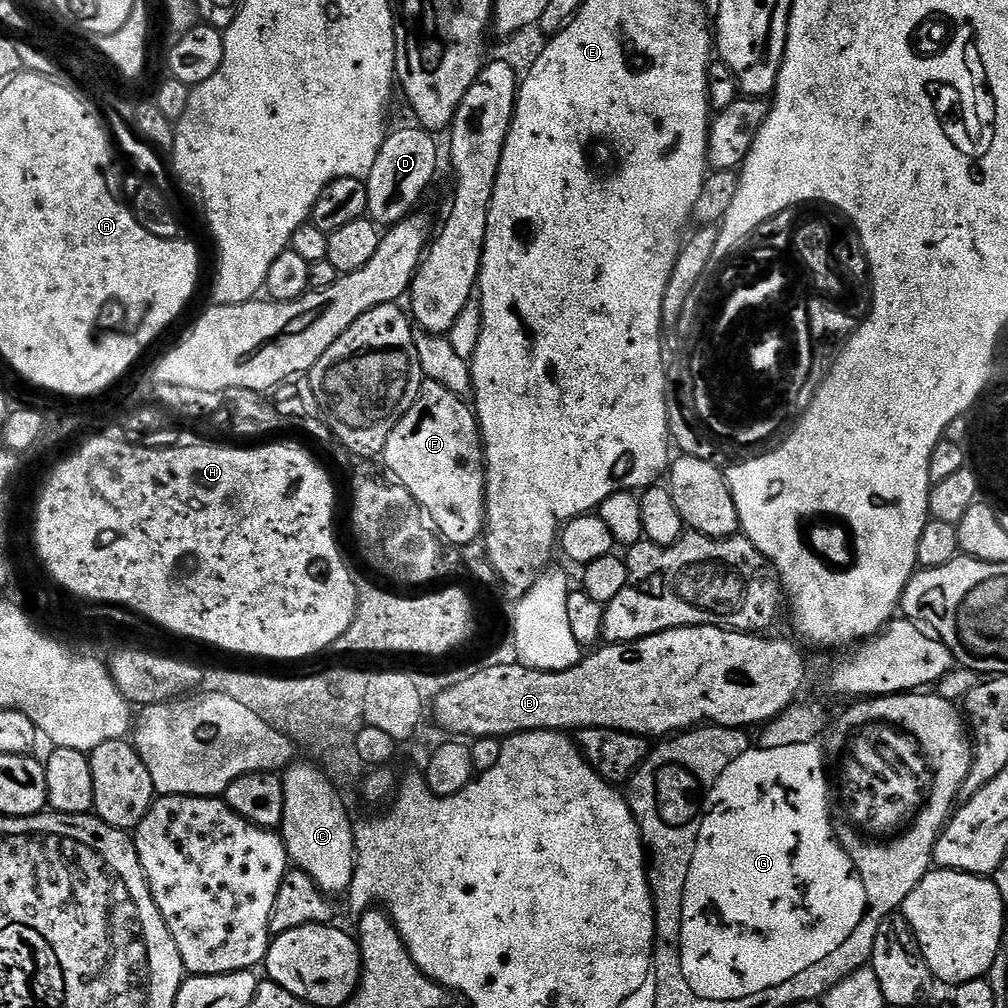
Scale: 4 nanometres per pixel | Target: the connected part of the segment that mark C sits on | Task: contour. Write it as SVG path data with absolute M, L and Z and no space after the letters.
M293 763L283 773L284 781L284 820L279 833L284 838L289 861L299 871L305 872L322 891L329 894L347 893L352 885L352 875L356 869L356 833L354 820L348 817L348 808L340 801L336 788L312 764Z

